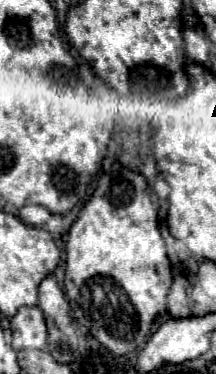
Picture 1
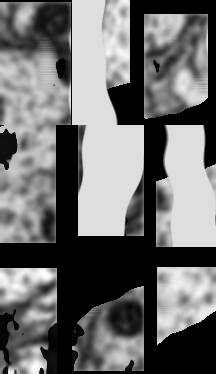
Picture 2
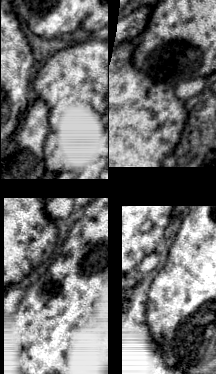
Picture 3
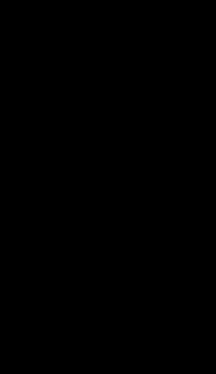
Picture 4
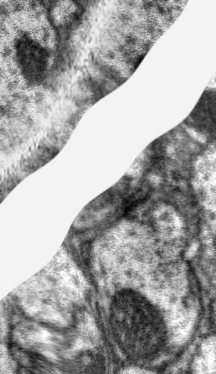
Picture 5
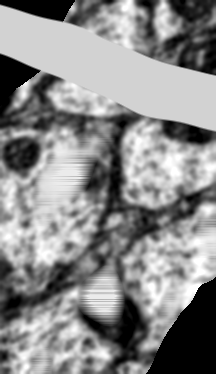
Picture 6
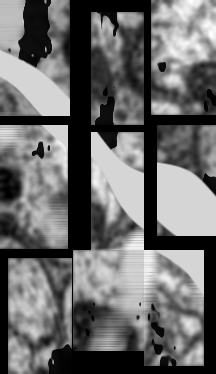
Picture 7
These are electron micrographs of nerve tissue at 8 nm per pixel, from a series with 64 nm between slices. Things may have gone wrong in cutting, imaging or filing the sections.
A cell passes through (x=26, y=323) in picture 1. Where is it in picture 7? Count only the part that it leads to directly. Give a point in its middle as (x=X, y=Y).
(x=18, y=353)

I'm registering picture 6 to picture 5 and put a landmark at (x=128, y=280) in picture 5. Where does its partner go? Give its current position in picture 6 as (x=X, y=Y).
(x=159, y=145)

